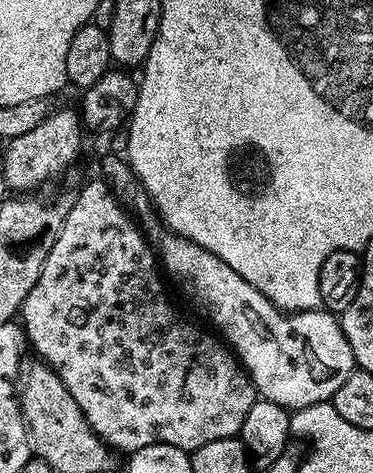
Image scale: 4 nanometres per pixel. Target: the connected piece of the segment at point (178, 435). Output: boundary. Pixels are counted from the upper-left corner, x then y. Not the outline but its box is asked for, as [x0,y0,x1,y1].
[19,178,255,453]

